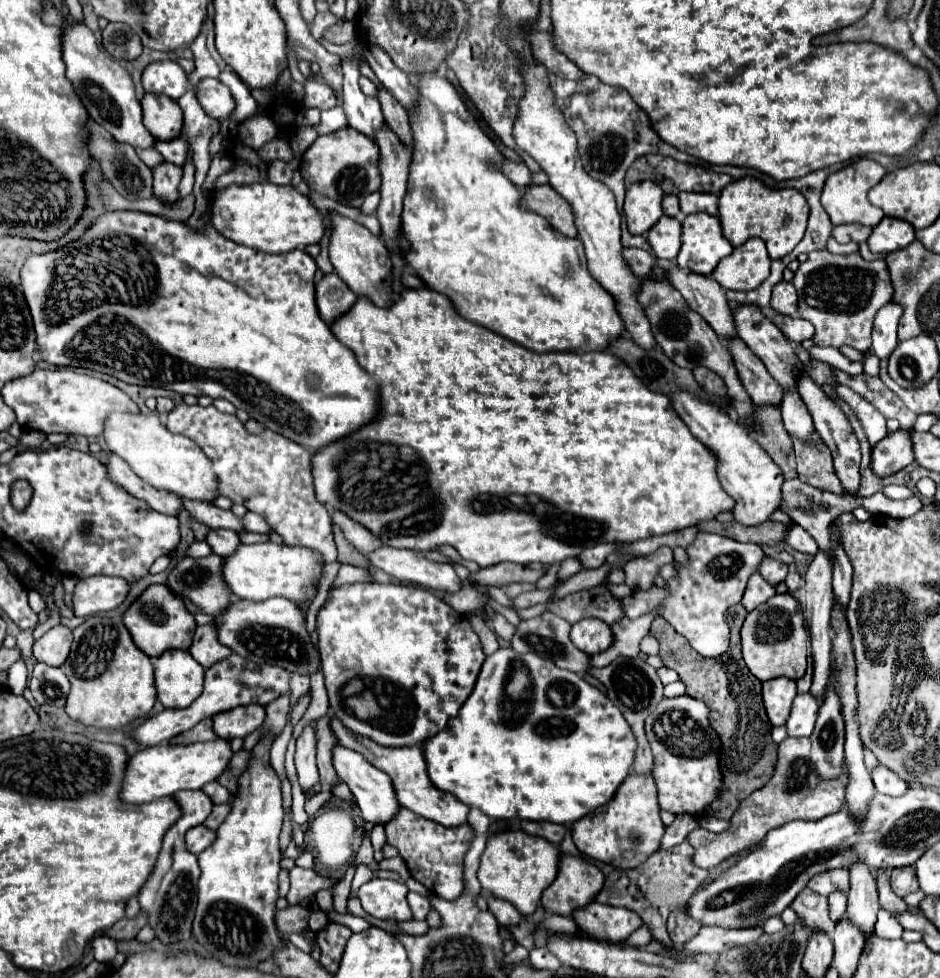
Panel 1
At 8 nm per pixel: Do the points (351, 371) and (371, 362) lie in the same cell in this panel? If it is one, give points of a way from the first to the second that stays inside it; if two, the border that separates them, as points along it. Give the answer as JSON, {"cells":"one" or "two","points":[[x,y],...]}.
{"cells":"two","points":[[366,424],[373,421],[379,412],[379,384],[370,373],[367,373],[361,367],[355,353],[337,339],[330,326]]}

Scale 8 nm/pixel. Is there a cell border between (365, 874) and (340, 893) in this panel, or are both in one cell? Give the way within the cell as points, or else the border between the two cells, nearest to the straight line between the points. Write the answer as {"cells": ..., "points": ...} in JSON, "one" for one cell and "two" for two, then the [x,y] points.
{"cells":"two","points":[[352,892],[352,880],[357,867]]}

